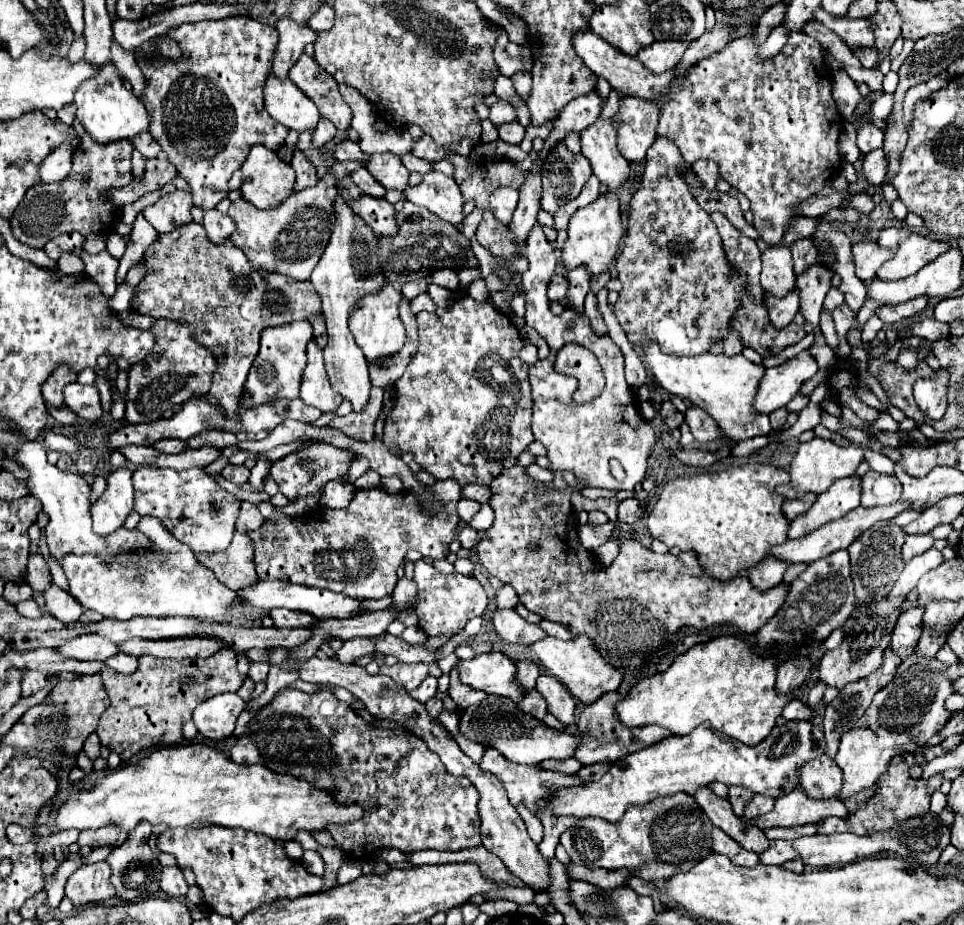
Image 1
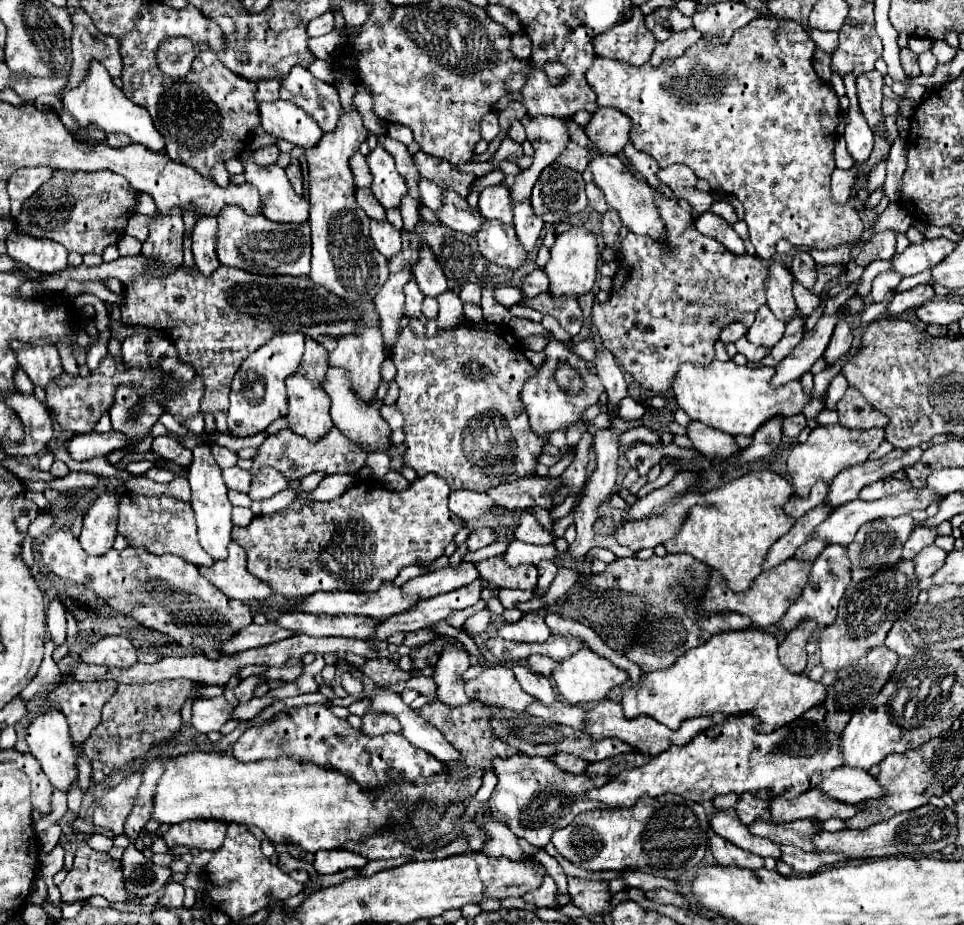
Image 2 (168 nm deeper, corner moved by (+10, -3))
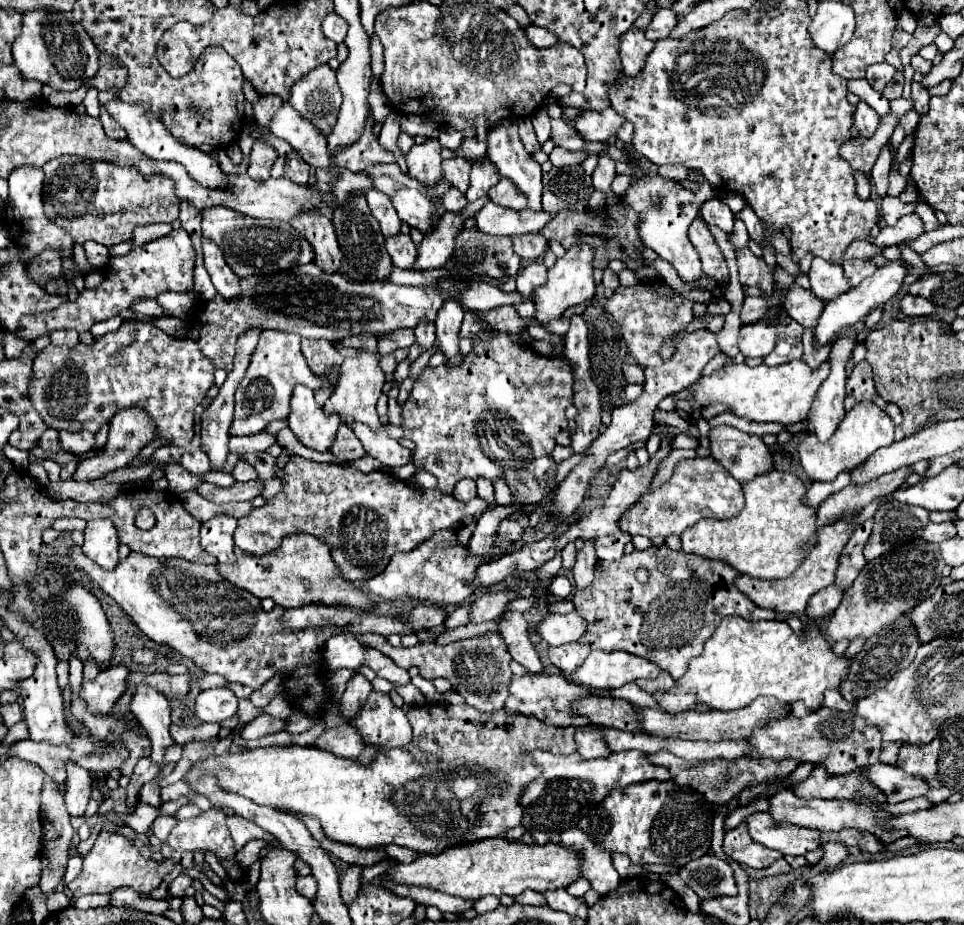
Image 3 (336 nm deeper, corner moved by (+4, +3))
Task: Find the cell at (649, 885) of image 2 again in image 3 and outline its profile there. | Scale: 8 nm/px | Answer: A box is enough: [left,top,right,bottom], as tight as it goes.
[678,854,738,900]

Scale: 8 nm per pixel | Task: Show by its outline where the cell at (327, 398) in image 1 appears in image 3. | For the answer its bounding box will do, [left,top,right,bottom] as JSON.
[288,384,340,452]

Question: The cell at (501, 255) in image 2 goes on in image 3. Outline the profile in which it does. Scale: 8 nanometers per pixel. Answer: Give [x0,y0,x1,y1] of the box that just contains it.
[512,234,548,262]

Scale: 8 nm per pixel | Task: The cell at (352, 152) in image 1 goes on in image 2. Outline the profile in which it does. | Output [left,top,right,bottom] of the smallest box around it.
[350,152,372,188]

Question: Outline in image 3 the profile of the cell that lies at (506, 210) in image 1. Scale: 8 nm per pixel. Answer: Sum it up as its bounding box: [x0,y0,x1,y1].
[488,178,526,210]

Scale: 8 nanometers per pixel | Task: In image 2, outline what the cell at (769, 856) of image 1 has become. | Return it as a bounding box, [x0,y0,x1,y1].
[782,846,850,874]

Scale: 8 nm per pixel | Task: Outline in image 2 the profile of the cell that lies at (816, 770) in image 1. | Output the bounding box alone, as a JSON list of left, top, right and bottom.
[818,766,882,804]

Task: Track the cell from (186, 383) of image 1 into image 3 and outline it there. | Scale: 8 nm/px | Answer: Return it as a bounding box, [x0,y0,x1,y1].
[74,406,156,482]

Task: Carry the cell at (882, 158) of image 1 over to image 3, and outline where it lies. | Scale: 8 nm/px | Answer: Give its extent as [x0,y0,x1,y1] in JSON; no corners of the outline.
[854,172,872,200]

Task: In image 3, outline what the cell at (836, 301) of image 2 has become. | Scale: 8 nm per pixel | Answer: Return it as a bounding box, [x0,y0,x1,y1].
[844,260,876,288]

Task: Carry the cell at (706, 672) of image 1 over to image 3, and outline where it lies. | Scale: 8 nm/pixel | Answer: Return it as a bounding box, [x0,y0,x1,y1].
[652,616,848,714]

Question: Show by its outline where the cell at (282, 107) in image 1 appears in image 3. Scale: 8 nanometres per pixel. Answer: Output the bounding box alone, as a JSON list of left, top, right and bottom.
[270,104,328,166]

